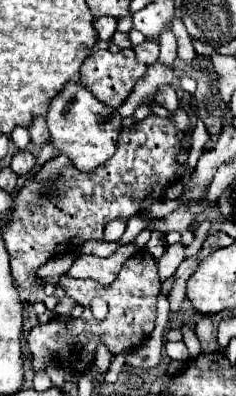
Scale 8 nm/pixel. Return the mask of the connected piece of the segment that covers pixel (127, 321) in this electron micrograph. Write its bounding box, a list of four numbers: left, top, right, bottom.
[27,251,159,373]

